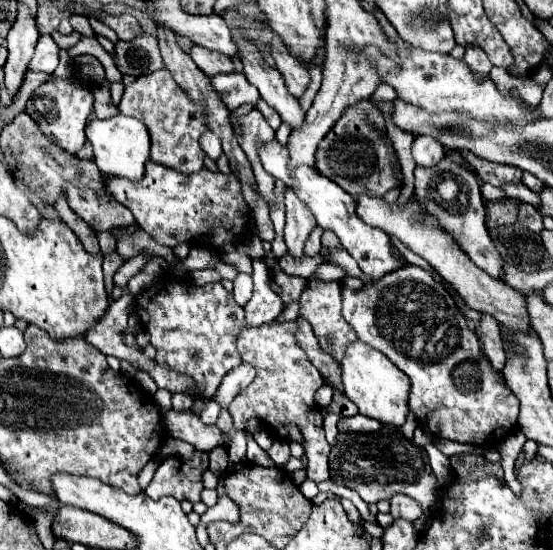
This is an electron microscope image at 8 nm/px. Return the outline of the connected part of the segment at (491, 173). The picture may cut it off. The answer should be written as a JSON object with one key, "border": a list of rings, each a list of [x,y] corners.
{"border":[[[460,151],[460,153],[464,157],[464,161],[474,167],[476,175],[494,187],[504,187],[506,183],[522,183],[522,171],[518,167],[488,163],[488,161],[482,161],[480,157],[474,157],[472,153],[466,153],[466,151]]]}

